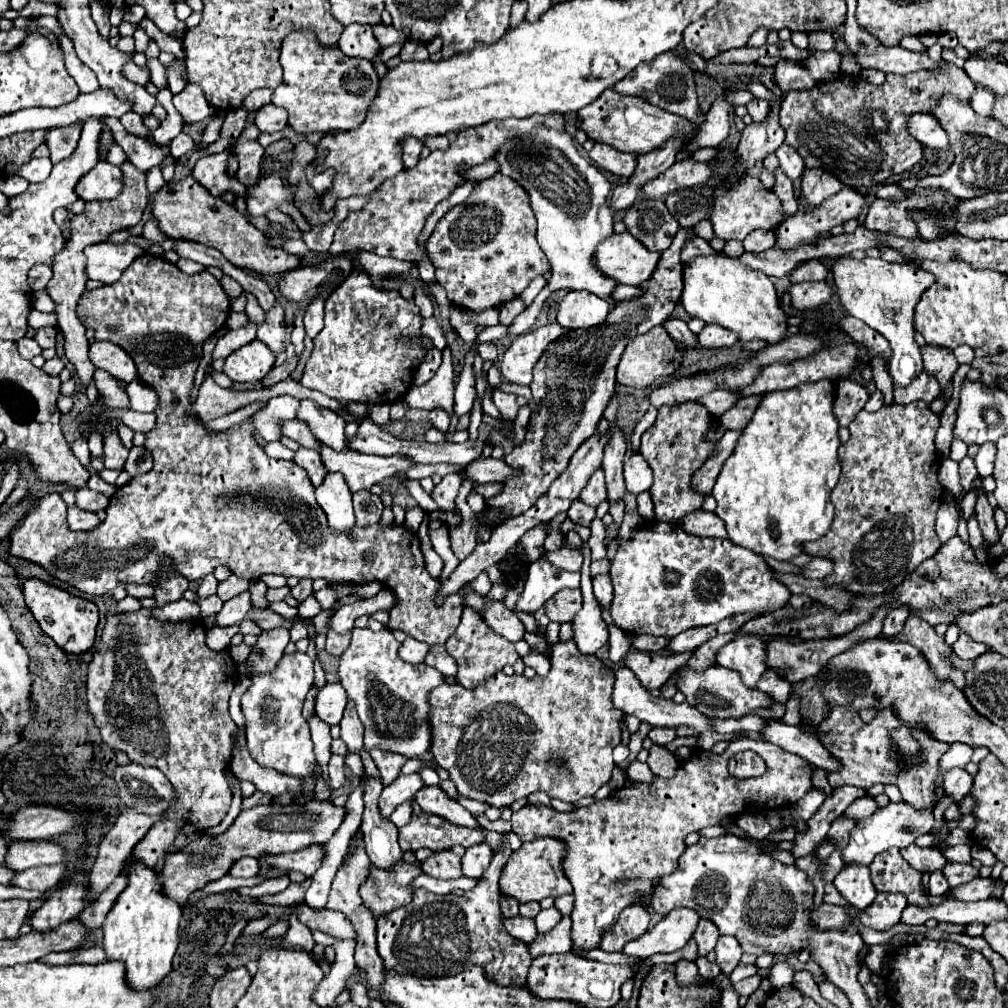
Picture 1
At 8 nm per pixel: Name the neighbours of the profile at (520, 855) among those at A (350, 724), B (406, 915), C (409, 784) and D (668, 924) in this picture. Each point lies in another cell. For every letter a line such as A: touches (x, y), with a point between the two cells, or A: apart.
A: apart
B: touches (500, 875)
C: apart
D: apart

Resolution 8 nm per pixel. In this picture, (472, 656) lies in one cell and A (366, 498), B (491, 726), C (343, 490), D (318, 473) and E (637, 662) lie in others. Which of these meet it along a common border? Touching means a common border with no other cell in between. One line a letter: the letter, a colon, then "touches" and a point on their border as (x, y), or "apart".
A: touches (367, 525)
B: touches (479, 683)
C: touches (327, 517)
D: touches (304, 471)
E: apart

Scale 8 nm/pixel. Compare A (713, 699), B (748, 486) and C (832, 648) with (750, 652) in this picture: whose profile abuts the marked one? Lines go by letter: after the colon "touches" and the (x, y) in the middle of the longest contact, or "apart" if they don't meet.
A: touches (738, 673)
B: apart
C: touches (766, 655)

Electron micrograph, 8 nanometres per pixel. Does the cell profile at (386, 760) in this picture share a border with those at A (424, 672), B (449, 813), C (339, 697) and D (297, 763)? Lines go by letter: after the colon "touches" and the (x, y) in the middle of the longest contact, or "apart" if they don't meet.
A: touches (390, 751)
B: apart
C: apart
D: apart

